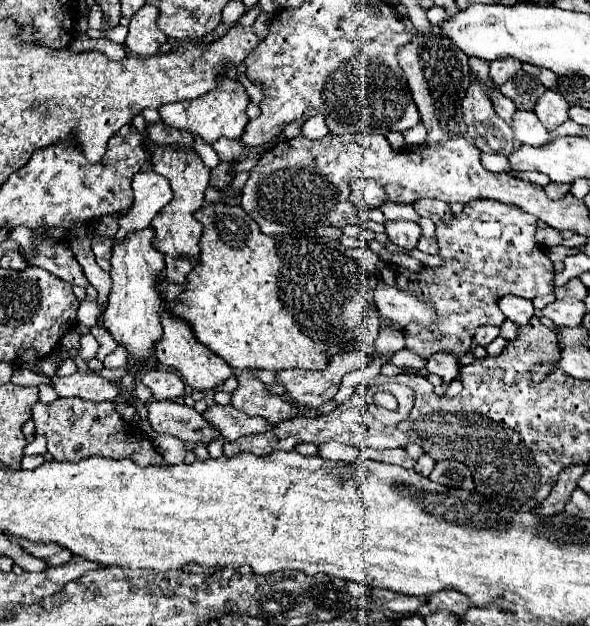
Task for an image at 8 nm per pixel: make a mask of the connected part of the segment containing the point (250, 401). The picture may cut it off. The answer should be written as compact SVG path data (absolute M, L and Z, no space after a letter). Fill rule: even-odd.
M237 372L235 378L239 380L239 388L233 392L231 404L249 414L249 416L261 416L265 420L269 420L271 424L289 420L297 414L297 408L291 406L289 400L283 398L273 398L267 392L267 386L263 382L259 382L257 378L253 378L247 372Z

